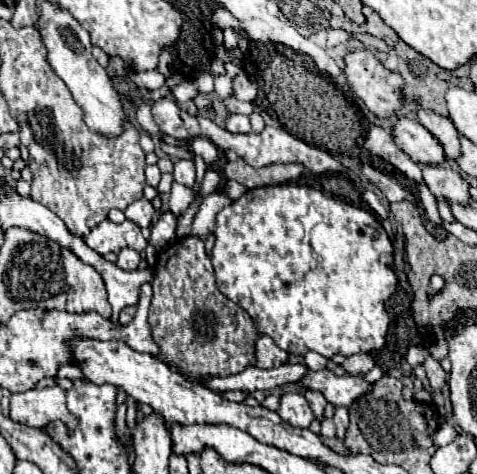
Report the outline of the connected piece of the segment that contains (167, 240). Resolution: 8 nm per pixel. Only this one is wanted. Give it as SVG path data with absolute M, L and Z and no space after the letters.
M162 211L158 215L158 221L152 225L152 237L150 237L156 251L164 249L164 245L170 245L176 239L176 235L174 235L176 221L178 221L178 217L172 211Z

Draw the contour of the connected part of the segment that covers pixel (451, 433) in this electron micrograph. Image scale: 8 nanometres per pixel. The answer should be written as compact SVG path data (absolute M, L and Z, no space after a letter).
M442 423L442 427L438 429L438 433L434 435L434 439L436 439L436 445L438 447L442 447L442 445L448 445L450 441L454 441L456 439L456 429L452 427L452 425L448 425L448 423Z

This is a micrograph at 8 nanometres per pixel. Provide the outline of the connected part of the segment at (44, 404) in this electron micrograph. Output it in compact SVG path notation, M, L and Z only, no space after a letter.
M58 385L14 393L10 399L10 415L12 421L36 429L44 429L56 419L64 421L70 429L76 427L76 419L66 407L66 391Z

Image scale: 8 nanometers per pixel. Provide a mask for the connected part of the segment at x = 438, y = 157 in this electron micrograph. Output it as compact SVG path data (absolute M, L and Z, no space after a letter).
M398 117L392 129L394 129L394 141L396 141L396 145L414 163L420 163L420 165L442 165L446 161L444 147L416 119Z

